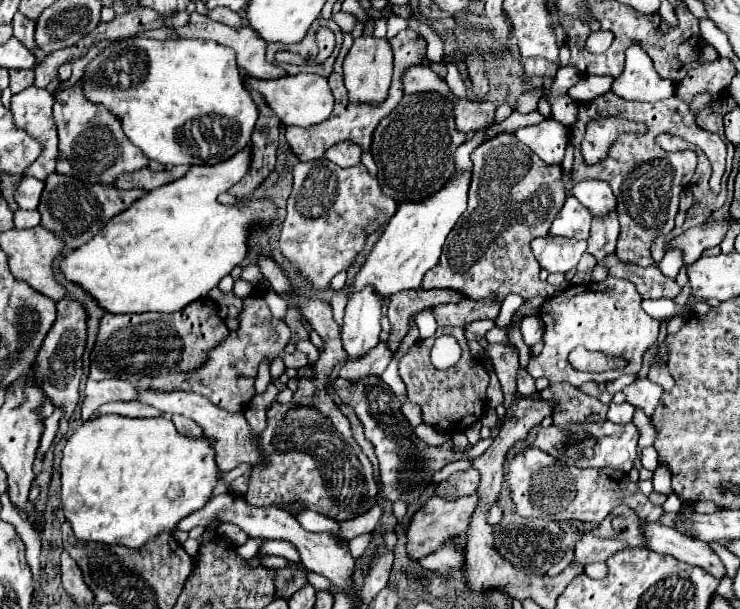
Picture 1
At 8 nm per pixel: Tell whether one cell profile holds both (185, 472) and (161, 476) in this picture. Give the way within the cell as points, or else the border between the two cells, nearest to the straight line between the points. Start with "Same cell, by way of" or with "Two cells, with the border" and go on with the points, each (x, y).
Same cell, by way of (173, 475)

